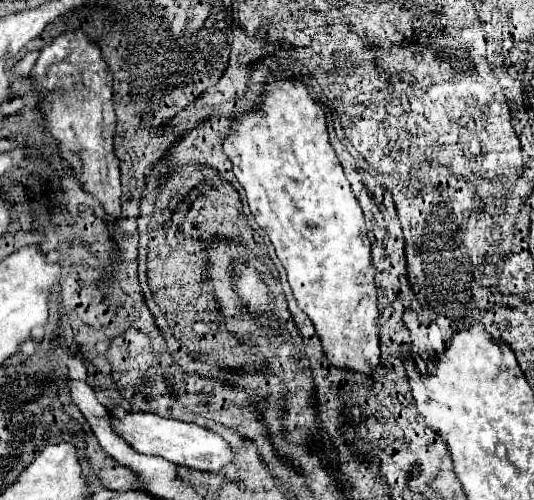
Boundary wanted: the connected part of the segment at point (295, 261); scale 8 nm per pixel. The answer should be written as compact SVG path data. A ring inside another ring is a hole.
M288 72L266 76L262 100L250 110L236 116L230 124L230 134L222 142L224 154L232 162L232 170L246 192L250 212L256 222L268 232L282 266L288 272L298 308L312 320L322 350L332 366L372 376L380 364L378 348L378 308L374 270L370 266L370 240L366 236L364 214L350 190L342 166L330 146L326 132L324 110L308 96L302 82Z

